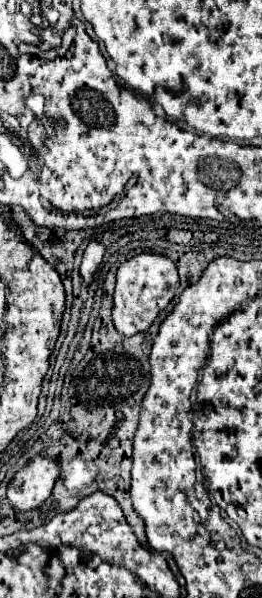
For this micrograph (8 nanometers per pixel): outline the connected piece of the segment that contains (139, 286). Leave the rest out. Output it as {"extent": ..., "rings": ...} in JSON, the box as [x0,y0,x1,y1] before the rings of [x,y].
{"extent":[112,253,180,337],"rings":[[[140,253],[130,257],[118,267],[116,289],[112,297],[112,323],[116,331],[124,337],[132,337],[138,331],[146,331],[150,323],[166,309],[166,305],[178,293],[180,279],[172,259],[158,253]]]}

